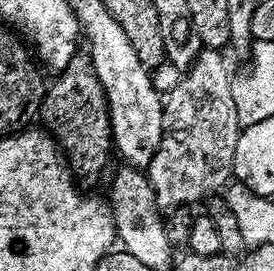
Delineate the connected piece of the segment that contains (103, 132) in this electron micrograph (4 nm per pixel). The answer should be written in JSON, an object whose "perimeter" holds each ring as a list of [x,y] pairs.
{"perimeter":[[[78,52],[71,56],[67,68],[56,75],[54,82],[48,83],[45,99],[41,101],[40,121],[44,129],[57,139],[65,161],[78,179],[97,178],[109,162],[109,150],[114,149],[113,129],[109,119],[107,96],[99,76],[93,71],[93,62],[88,53]]]}

